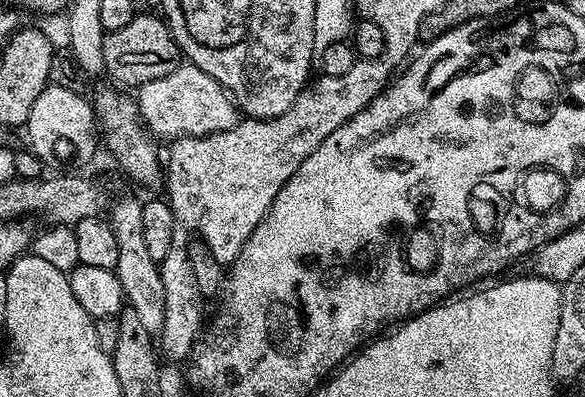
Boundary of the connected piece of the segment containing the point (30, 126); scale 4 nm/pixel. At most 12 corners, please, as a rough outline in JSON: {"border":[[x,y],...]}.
{"border":[[51,83],[24,131],[43,162],[90,160],[100,148],[93,103]]}

